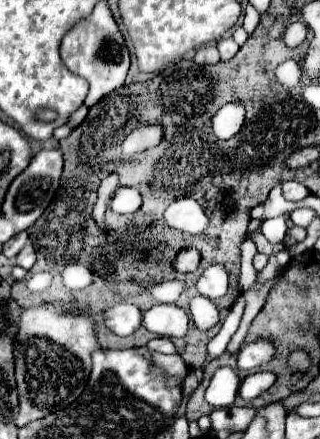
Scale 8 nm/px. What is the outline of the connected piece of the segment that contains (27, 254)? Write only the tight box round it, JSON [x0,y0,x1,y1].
[16,245,36,269]

